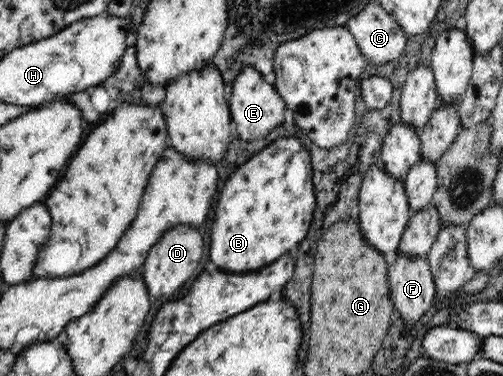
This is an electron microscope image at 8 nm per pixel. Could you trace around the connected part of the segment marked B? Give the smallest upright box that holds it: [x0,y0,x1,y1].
[209,135,315,274]

